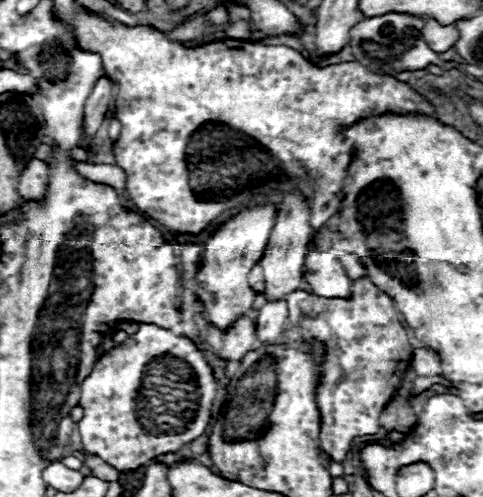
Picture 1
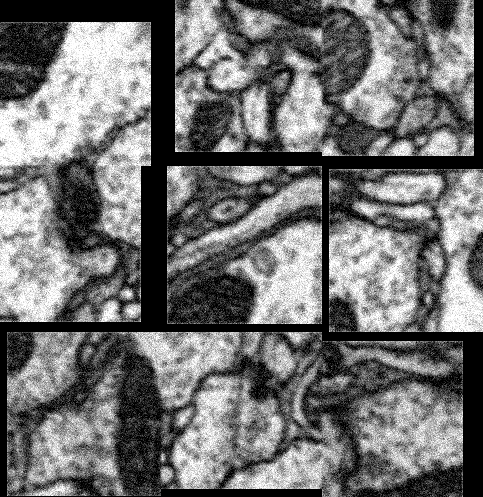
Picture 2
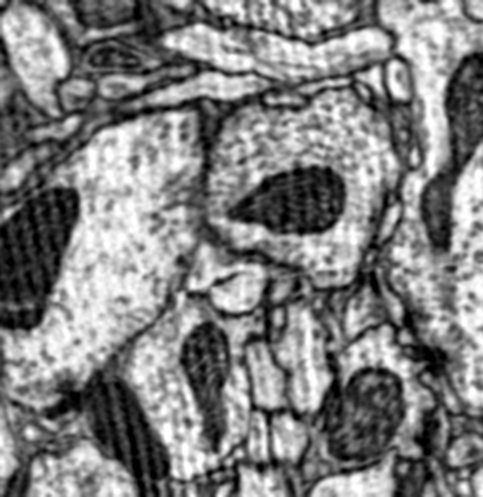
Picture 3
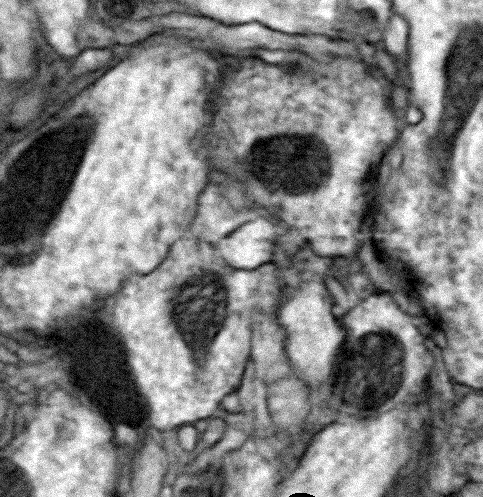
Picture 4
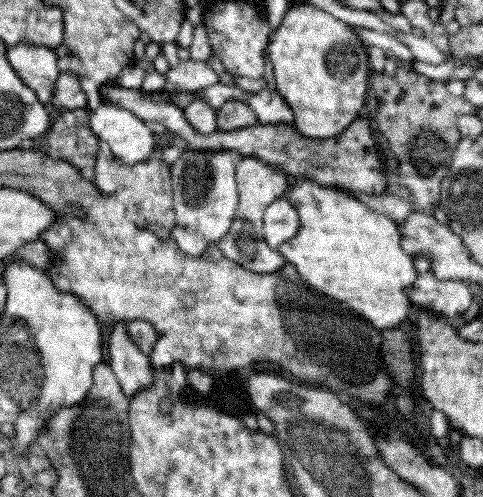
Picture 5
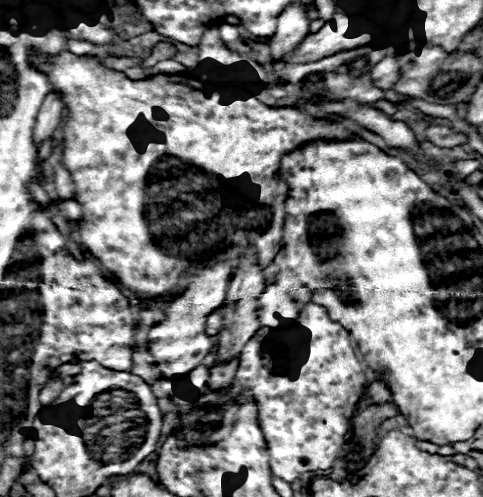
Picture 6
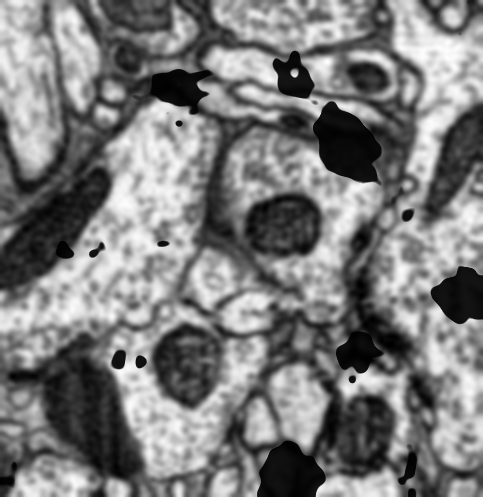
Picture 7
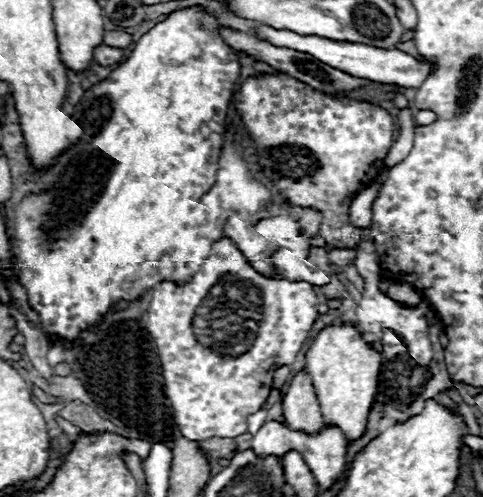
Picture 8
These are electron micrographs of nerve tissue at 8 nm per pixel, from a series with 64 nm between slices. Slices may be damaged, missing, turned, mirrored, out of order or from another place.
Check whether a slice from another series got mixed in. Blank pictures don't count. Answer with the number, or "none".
5

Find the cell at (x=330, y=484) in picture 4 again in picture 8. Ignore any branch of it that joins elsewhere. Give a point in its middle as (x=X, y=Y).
(x=414, y=465)

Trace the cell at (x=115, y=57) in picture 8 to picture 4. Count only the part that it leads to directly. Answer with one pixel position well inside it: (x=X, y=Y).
(x=91, y=59)

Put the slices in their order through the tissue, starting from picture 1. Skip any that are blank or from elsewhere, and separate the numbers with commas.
1, 6, 2, 3, 4, 7, 8

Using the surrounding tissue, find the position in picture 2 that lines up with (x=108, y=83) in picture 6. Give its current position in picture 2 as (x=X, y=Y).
(x=396, y=233)

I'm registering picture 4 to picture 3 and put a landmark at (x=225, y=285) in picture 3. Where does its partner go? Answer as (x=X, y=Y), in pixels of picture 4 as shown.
(x=228, y=240)

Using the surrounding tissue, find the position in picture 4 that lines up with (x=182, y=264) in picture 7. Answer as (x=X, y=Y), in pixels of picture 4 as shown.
(x=193, y=192)

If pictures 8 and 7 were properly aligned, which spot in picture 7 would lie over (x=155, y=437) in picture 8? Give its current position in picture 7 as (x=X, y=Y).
(x=116, y=470)

